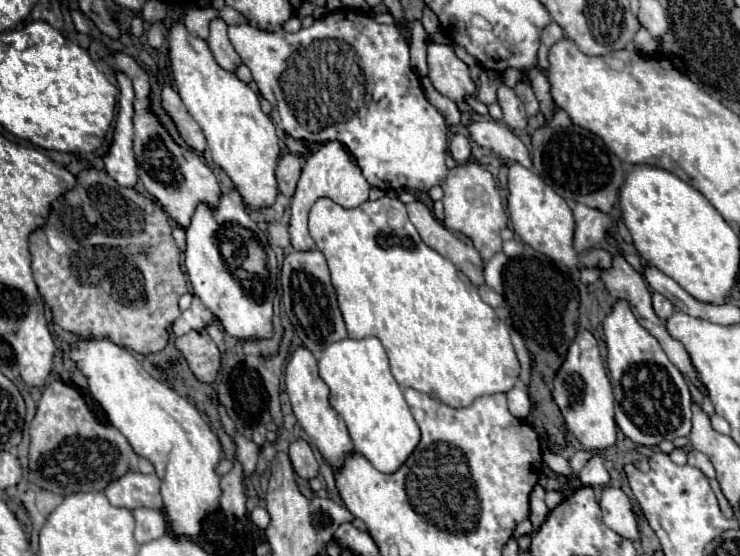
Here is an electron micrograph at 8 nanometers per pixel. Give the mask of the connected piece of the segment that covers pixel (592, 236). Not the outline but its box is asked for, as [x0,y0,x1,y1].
[573,203,611,253]

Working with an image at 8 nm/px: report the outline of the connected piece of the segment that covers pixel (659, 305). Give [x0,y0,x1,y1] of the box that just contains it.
[651,293,675,321]

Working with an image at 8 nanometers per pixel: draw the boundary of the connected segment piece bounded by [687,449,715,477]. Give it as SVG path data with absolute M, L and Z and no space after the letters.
M691 449L689 453L689 465L693 465L693 467L697 467L697 469L701 469L707 477L715 477L715 469L713 469L713 465L711 465L711 461L703 455L703 453L699 453L699 451L695 451L695 449Z

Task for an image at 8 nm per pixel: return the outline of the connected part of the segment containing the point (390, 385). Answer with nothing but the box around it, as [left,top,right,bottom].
[319,337,419,473]

